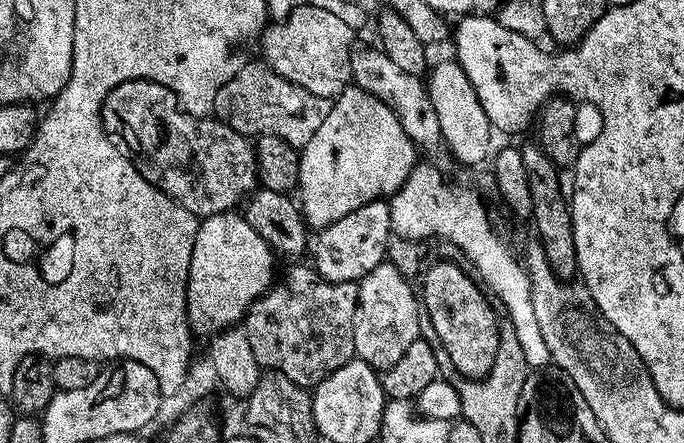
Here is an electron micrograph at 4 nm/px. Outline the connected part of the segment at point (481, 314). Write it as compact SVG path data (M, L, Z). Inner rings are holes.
M435 261L425 269L420 285L420 296L425 315L431 318L431 325L438 333L438 342L446 348L455 369L471 380L482 380L492 372L497 361L501 342L501 325L499 315L496 316L491 304L486 300L485 291L464 272L461 265L453 262Z

